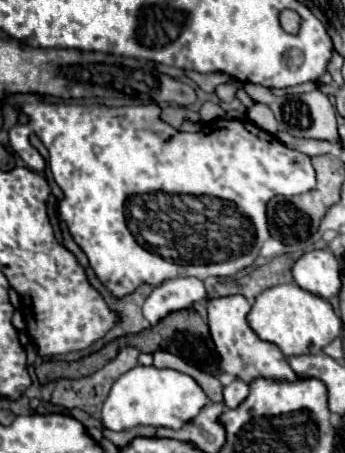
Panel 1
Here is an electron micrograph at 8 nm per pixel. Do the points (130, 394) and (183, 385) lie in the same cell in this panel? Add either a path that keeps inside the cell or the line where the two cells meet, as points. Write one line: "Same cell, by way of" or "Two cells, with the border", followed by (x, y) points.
Same cell, by way of (141, 395)

